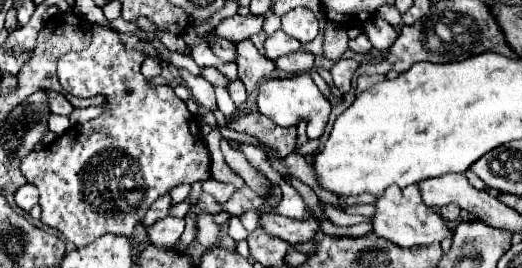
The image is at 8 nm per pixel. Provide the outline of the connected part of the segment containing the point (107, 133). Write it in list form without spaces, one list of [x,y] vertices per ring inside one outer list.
[[[90,24],[88,30],[92,32],[92,44],[82,52],[68,52],[58,60],[58,80],[62,88],[74,92],[74,96],[102,94],[106,98],[106,110],[94,120],[76,124],[72,132],[66,130],[52,144],[44,146],[40,152],[30,152],[20,162],[22,174],[40,192],[40,222],[62,232],[76,248],[88,246],[104,234],[130,236],[156,198],[170,192],[174,186],[212,178],[210,154],[196,116],[170,86],[154,86],[140,74],[146,54],[138,48],[126,48],[120,34],[110,26]]]

